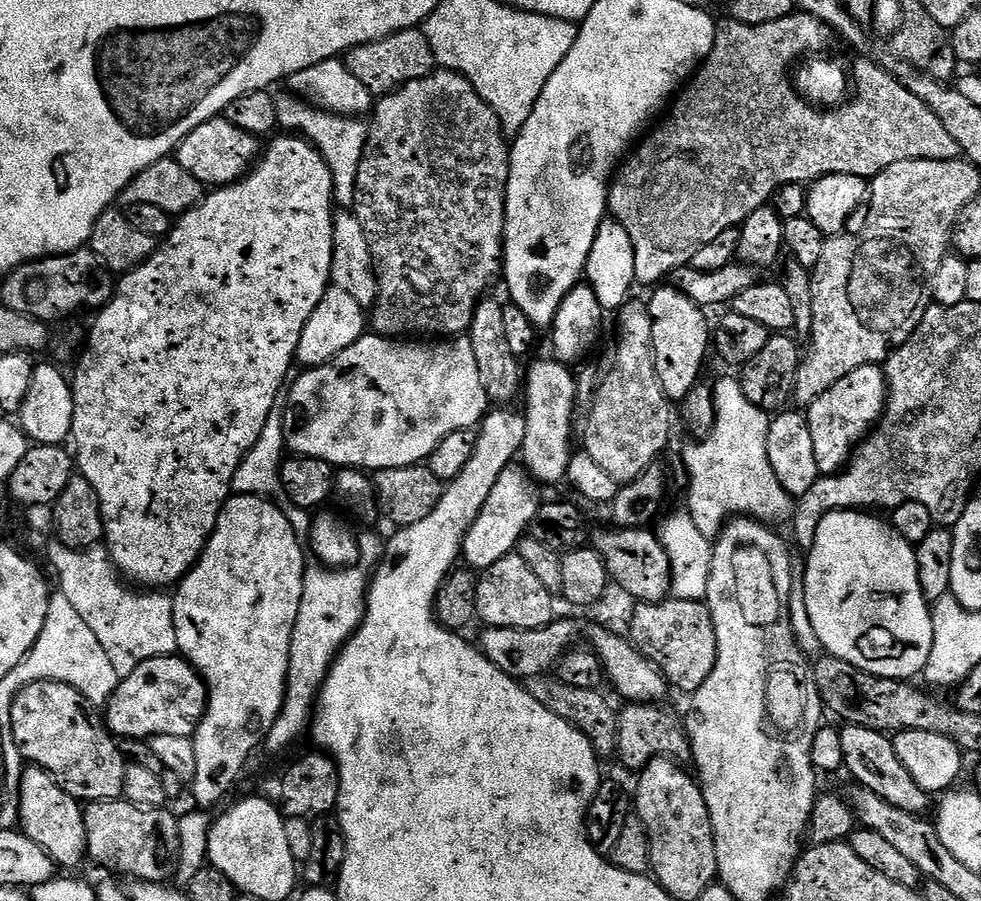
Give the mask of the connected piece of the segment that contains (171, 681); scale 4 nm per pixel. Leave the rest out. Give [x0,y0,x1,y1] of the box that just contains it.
[106,654,208,740]

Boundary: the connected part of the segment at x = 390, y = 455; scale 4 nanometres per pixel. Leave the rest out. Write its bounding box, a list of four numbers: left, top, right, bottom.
[284,334,490,470]

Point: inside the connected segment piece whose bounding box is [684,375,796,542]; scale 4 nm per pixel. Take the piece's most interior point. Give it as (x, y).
(729, 474)

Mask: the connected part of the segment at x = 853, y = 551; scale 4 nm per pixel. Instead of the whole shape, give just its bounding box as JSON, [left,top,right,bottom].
[802,510,934,681]

